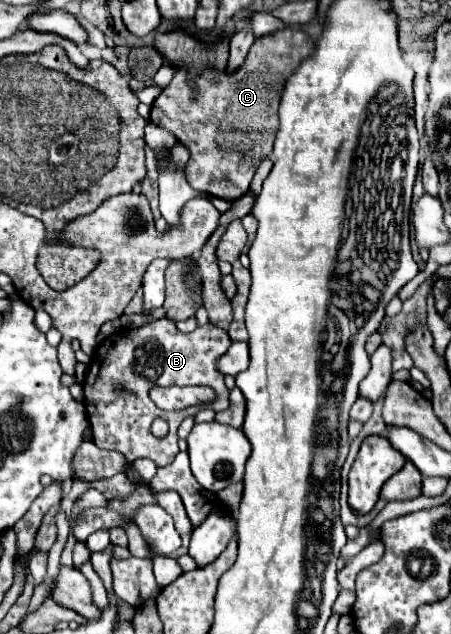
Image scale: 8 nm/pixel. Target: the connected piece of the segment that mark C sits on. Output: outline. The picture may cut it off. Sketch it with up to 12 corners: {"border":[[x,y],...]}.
{"border":[[258,36],[232,74],[186,68],[150,120],[190,146],[186,178],[222,200],[272,152],[282,92],[312,50]]}

